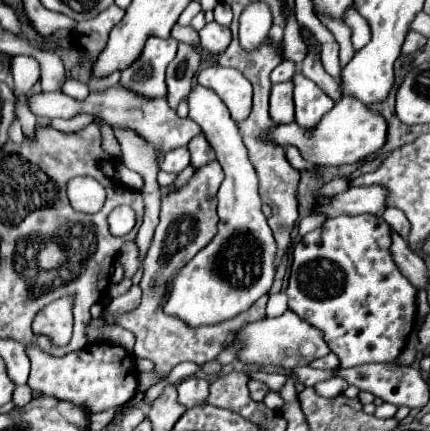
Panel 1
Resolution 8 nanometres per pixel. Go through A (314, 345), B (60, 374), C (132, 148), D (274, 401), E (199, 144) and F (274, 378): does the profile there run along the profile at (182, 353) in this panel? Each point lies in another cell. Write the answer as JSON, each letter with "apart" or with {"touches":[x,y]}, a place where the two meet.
{"A":{"touches":[240,327]},"B":{"touches":[138,381]},"C":{"touches":[154,229]},"D":"apart","E":{"touches":[204,164]},"F":"apart"}

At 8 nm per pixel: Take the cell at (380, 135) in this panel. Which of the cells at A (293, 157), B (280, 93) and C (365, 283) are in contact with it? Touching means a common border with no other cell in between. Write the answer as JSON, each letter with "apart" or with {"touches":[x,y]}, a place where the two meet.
{"A":{"touches":[300,154]},"B":{"touches":[285,123]},"C":"apart"}

